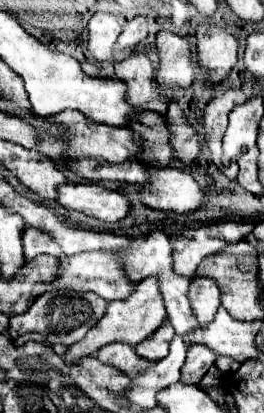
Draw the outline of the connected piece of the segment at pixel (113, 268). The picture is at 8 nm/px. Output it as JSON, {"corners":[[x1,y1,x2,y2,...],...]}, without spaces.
{"corners":[[89,251,89,253,79,253,79,255,73,255,73,257,61,255,57,259,59,259,61,273,57,273,57,277,53,279,53,285,37,285,37,289,33,289,33,301,35,301,35,297,39,297,47,291,55,291,55,289,71,289,71,291,77,291,77,293,91,291,91,293,103,297,105,301,127,299,135,291,135,287,125,277,123,265,121,265,121,261,115,253]]}

